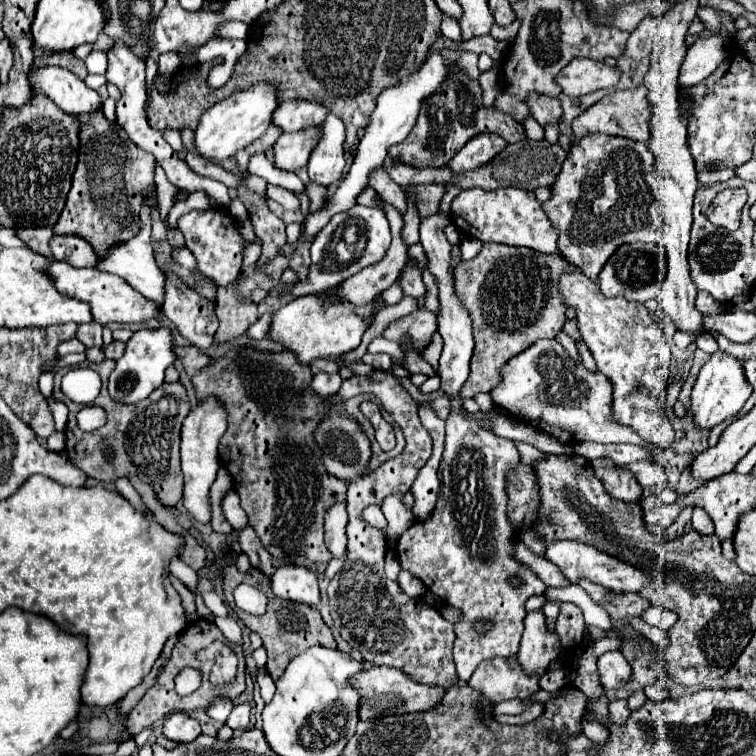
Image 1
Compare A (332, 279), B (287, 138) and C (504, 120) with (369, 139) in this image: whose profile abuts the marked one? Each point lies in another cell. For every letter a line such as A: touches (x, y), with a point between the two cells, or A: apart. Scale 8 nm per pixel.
A: touches (331, 218)
B: apart
C: touches (418, 110)

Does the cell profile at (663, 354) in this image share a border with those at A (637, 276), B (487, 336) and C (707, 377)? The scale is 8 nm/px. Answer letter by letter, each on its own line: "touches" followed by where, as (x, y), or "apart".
A: touches (617, 296)
B: touches (560, 284)
C: apart

